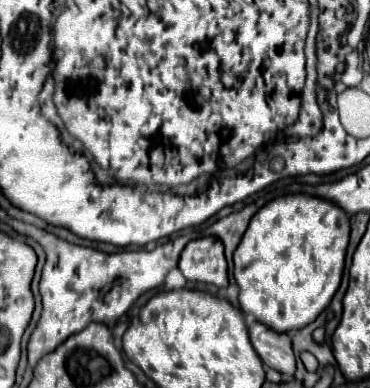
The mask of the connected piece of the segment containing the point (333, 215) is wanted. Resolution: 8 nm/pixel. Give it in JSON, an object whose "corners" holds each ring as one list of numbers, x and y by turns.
{"corners":[[294,194,262,206,234,252,240,310,280,334,312,324,340,286,348,234,346,212,322,198]]}

